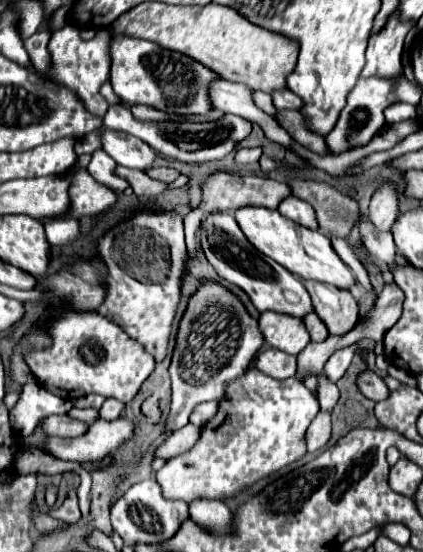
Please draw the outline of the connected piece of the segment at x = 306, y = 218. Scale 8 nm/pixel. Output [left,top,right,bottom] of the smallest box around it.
[279,197,319,229]

